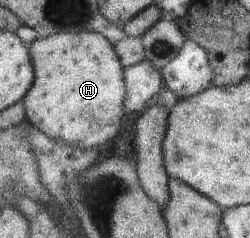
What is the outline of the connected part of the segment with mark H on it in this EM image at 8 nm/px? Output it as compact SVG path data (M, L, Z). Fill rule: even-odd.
M83 31L60 32L47 38L38 37L28 46L36 76L29 94L23 99L25 117L29 122L58 143L94 148L116 140L122 130L122 118L128 94L125 68L118 57L115 45L100 32Z

